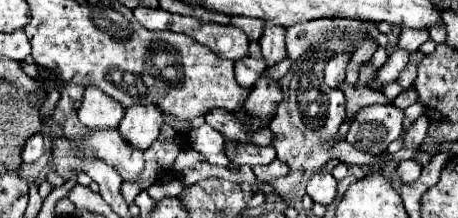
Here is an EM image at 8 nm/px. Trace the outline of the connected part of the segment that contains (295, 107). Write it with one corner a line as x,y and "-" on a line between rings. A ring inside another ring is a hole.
322,17
318,21
306,21
302,25
292,25
286,27
286,49
288,49
288,59
290,59
290,69
288,73
278,81
282,89
282,103
278,105
276,117
270,121
270,129
276,133
274,139
274,149
276,149
276,159
286,163
290,169
296,171
318,171
324,167
326,161
330,159
340,159
344,163
354,163
354,165
378,165
384,163
384,159
390,161
404,161
412,159
416,151
400,149
396,153
380,153
380,155
368,155
346,141
334,141
338,127
344,121
344,93
340,89
330,89
324,83
324,65
330,57
336,57
338,53
354,53
360,41
372,39
372,35
360,31
362,19
346,19
346,17
-
342,27
356,27
354,31
344,31

